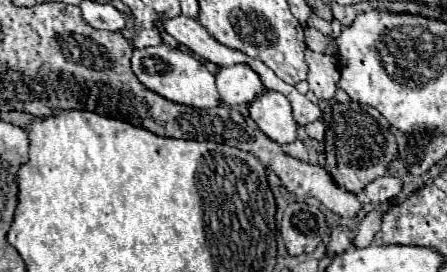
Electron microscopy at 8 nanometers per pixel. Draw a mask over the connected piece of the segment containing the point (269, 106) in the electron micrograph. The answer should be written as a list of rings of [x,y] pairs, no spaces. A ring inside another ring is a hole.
[[[266,90],[248,104],[248,112],[270,140],[278,144],[288,144],[296,140],[298,124],[292,118],[292,108],[284,94]]]

